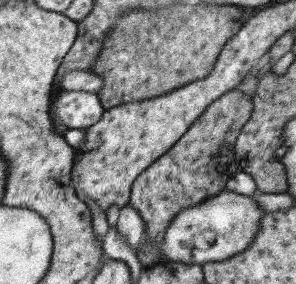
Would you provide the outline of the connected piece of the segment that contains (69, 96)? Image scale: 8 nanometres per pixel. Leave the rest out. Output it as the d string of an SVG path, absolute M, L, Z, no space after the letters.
M60 89L56 97L52 96L49 107L52 105L54 105L54 115L62 119L64 125L68 125L68 130L82 130L94 125L105 110L96 93L82 90Z

